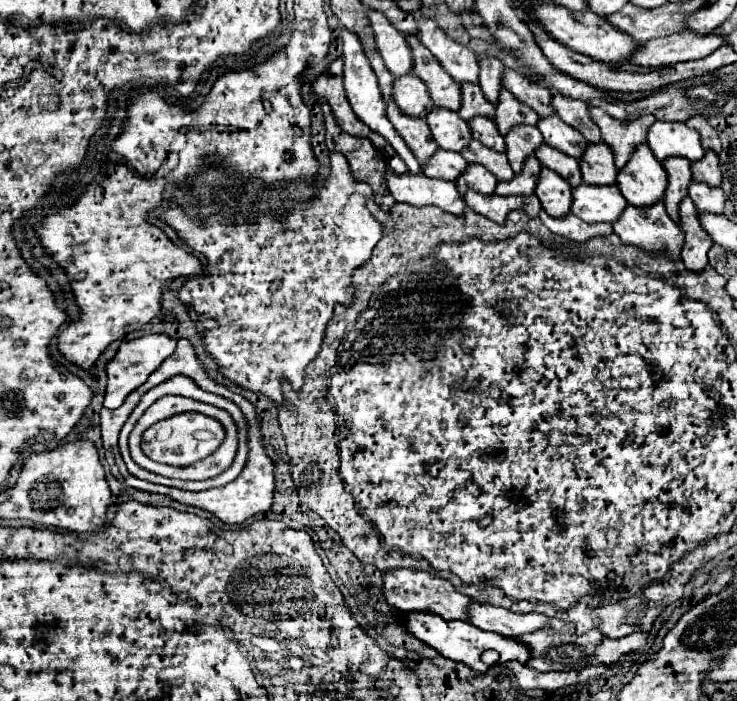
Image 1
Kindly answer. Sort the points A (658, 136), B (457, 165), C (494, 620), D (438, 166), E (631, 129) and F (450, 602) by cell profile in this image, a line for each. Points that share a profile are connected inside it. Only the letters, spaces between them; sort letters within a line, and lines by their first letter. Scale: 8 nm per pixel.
A
B D
C
E
F

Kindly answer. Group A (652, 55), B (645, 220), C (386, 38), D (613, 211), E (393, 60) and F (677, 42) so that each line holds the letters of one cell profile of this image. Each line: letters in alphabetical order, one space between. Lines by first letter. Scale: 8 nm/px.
A F
B
C E
D

